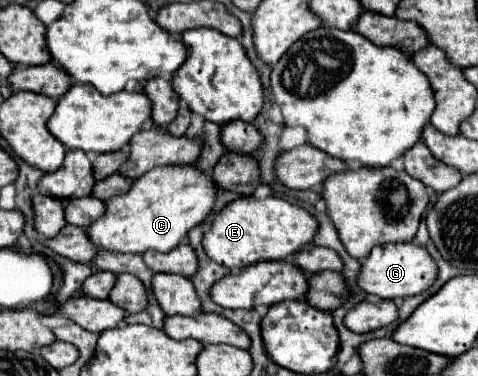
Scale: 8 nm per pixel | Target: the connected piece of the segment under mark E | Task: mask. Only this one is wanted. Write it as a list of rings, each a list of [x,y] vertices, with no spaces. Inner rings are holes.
[[[237,198],[229,202],[211,222],[209,232],[203,234],[203,250],[205,254],[229,268],[231,272],[241,270],[249,264],[263,260],[285,260],[287,256],[301,250],[305,244],[313,240],[317,232],[317,220],[305,212],[303,208],[289,204],[281,198]]]

